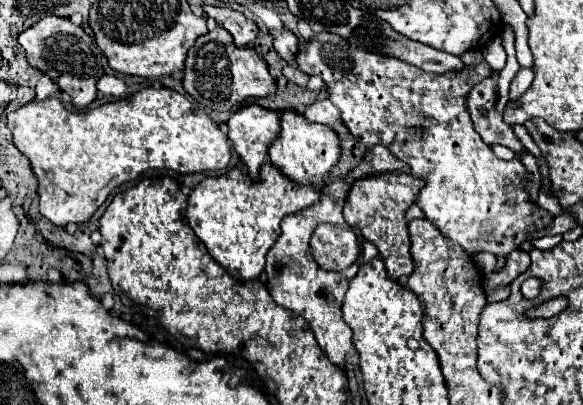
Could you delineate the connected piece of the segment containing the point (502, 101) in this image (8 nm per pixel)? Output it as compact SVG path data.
M505 24L503 30L501 30L501 40L503 40L503 48L507 52L507 64L505 68L501 70L499 76L491 76L479 84L473 86L473 90L469 92L467 96L467 110L471 114L471 120L473 120L473 126L475 130L479 132L479 136L487 142L487 144L503 144L507 148L511 148L515 154L521 154L525 148L521 146L521 142L517 140L517 136L513 134L511 126L503 122L503 110L509 102L509 82L515 78L515 74L521 70L517 58L515 58L515 32L513 32L513 26L511 24Z

